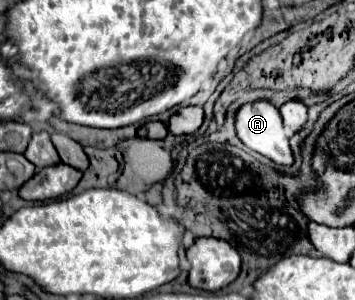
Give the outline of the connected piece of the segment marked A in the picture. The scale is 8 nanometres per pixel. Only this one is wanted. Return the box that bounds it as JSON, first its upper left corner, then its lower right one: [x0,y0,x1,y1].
[235,100,293,164]

